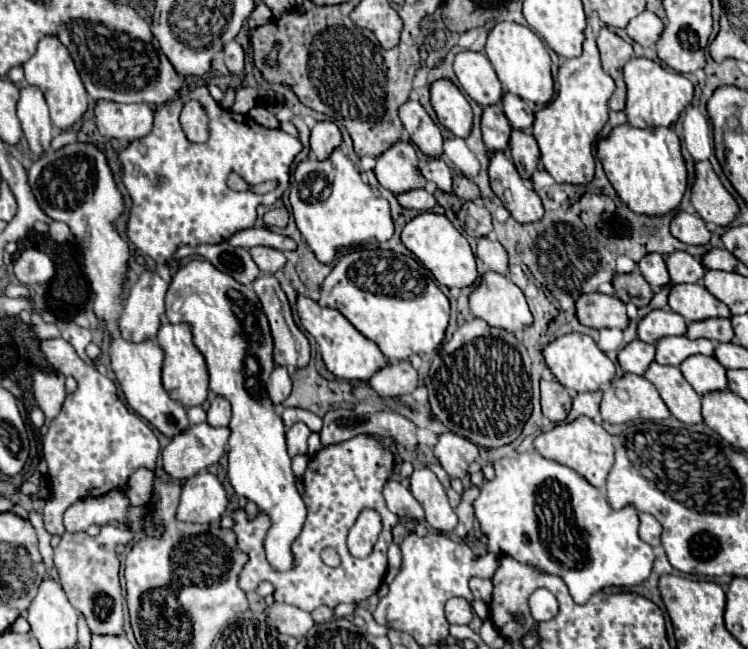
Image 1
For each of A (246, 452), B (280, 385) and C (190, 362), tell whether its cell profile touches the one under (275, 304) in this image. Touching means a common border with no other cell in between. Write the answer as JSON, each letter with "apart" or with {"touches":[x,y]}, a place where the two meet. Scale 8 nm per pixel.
{"A":{"touches":[267,320]},"B":{"touches":[283,365]},"C":"apart"}

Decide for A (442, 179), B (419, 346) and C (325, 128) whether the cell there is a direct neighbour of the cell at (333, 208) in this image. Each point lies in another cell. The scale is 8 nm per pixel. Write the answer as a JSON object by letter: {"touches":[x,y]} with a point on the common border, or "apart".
{"A":"apart","B":{"touches":[346,252]},"C":{"touches":[326,158]}}

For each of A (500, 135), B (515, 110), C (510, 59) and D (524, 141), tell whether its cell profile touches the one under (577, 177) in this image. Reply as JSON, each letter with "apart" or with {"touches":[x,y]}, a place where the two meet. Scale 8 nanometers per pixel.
{"A":"apart","B":{"touches":[534,119]},"C":{"touches":[547,103]},"D":{"touches":[537,146]}}

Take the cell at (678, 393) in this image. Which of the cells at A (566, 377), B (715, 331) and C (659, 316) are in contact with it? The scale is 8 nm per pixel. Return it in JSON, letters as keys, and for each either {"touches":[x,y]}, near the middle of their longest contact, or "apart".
{"A":"apart","B":"apart","C":"apart"}

